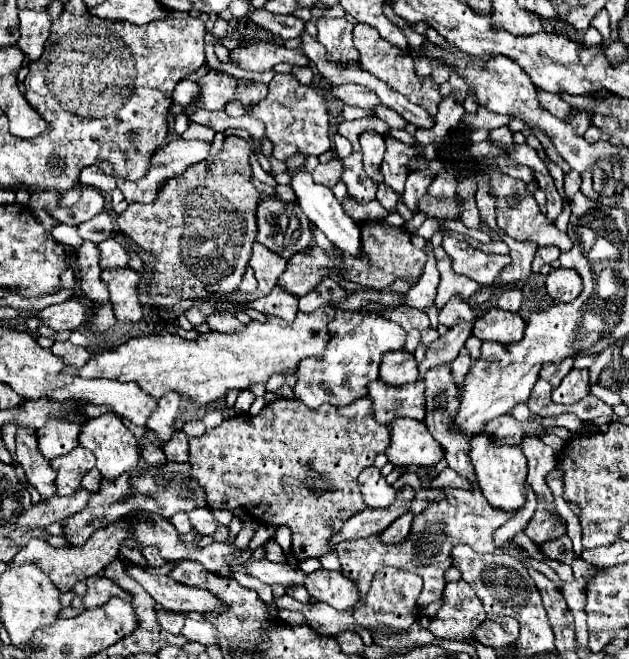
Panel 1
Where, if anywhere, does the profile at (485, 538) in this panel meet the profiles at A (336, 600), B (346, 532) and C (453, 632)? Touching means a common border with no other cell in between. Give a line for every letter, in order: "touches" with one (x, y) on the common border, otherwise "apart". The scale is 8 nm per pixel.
A: touches (353, 580)
B: touches (347, 540)
C: touches (442, 590)

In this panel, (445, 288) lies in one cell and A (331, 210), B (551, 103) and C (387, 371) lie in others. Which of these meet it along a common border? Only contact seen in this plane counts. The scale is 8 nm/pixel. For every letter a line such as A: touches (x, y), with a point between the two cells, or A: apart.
A: apart
B: apart
C: apart

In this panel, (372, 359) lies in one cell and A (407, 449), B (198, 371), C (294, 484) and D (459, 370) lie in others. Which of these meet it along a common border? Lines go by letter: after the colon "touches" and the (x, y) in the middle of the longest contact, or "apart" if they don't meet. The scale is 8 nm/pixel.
A: apart
B: touches (330, 338)
C: touches (327, 403)
D: apart

